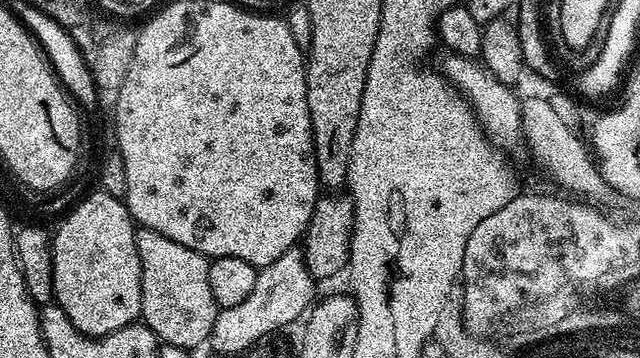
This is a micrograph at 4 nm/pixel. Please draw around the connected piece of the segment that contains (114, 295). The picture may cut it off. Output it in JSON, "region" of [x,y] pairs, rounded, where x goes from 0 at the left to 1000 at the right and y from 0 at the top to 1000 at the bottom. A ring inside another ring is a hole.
{"region":[[[150,528],[145,545],[133,542],[95,609],[100,612],[94,623],[94,637],[84,645],[81,656],[81,737],[84,740],[84,807],[81,810],[84,841],[103,874],[103,885],[109,885],[109,897],[123,919],[131,936],[155,941],[158,936],[170,936],[184,919],[191,919],[197,908],[214,899],[220,888],[219,844],[222,841],[222,785],[219,782],[219,709],[213,693],[213,651],[216,642],[214,626],[206,620],[206,598],[200,589],[200,570],[194,564],[192,553],[184,547],[173,547],[172,539],[158,528]]]}

